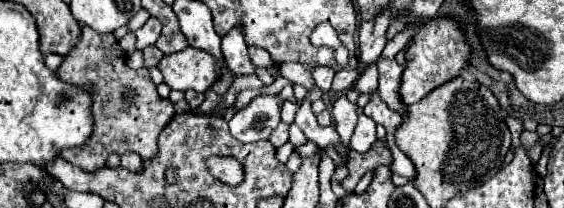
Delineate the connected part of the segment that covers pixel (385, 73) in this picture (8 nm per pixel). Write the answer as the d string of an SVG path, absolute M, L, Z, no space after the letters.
M377 59L379 67L379 87L377 93L379 97L387 103L387 107L401 117L407 117L407 105L401 101L401 77L403 77L403 67L393 61L393 59Z

